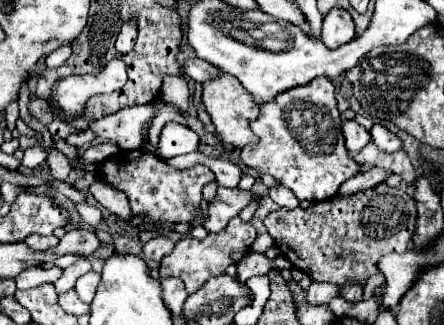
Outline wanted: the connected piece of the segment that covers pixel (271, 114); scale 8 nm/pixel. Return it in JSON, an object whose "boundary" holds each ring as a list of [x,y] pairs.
{"boundary":[[[319,76],[305,86],[285,90],[273,104],[269,102],[261,108],[259,120],[253,126],[259,142],[241,150],[241,162],[259,174],[271,174],[279,184],[293,190],[299,200],[319,202],[333,198],[345,180],[361,172],[361,166],[345,148],[341,124],[335,86],[329,78]]]}

